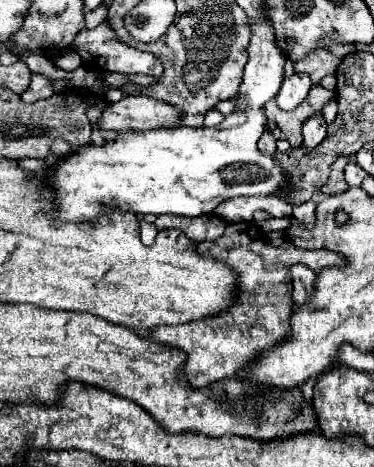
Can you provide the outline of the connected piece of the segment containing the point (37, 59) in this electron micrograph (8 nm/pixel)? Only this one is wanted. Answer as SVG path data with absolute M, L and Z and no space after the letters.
M27 52L27 54L21 54L23 62L29 66L31 72L37 72L37 74L43 74L47 78L53 78L53 80L63 80L69 76L69 72L63 72L59 68L53 66L53 62L41 54L33 54L33 52Z

